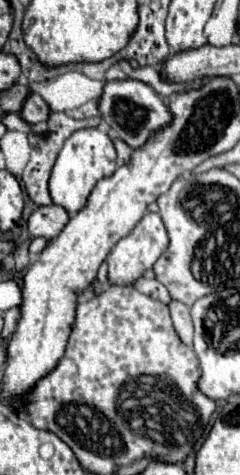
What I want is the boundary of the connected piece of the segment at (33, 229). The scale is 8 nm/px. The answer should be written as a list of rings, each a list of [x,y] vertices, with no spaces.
[[[58,204],[40,206],[28,218],[28,230],[32,236],[52,240],[62,232],[62,228],[68,224],[68,220],[70,220],[70,214],[62,206],[58,206]]]

